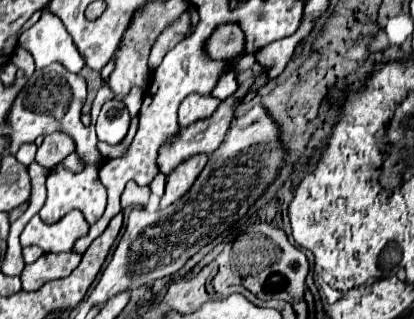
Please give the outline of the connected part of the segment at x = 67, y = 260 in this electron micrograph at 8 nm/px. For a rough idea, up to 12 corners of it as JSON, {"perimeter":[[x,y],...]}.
{"perimeter":[[46,253],[24,267],[22,289],[68,277],[82,257]]}

